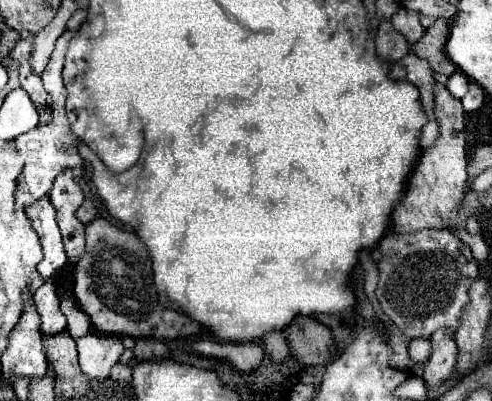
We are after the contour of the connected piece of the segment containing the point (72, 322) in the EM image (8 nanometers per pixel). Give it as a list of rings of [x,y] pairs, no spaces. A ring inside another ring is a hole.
[[[62,297],[60,309],[62,309],[62,313],[64,313],[66,319],[68,319],[66,331],[68,331],[74,339],[84,337],[86,333],[90,333],[90,319],[86,317],[86,313],[82,313],[82,311],[76,307],[76,303],[74,303],[72,297]]]

